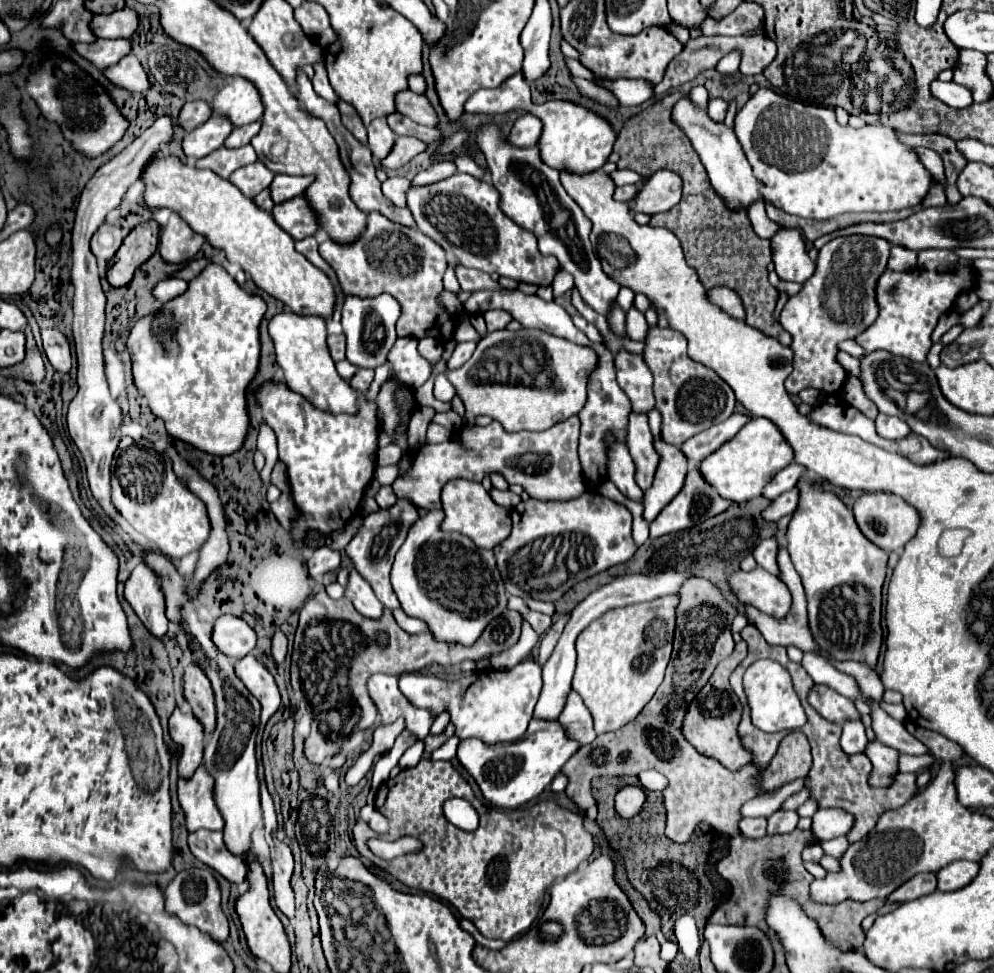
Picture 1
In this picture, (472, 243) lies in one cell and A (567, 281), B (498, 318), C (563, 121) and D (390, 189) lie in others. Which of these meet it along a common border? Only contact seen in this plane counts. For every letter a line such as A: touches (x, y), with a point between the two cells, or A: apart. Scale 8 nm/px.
A: touches (554, 276)
B: apart
C: apart
D: touches (406, 196)

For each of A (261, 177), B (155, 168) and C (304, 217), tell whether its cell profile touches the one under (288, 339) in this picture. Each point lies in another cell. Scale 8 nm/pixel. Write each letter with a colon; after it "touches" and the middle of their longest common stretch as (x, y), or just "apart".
A: apart
B: touches (306, 315)
C: apart

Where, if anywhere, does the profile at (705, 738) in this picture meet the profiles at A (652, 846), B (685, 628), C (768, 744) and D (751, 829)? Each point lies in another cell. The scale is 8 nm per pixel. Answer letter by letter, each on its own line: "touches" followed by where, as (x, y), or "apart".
A: apart
B: touches (683, 717)
C: touches (740, 740)
D: apart

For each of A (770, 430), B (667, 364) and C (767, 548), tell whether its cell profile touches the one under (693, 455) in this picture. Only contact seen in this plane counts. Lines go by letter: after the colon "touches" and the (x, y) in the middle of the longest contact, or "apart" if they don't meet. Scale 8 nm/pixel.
A: touches (724, 442)
B: touches (706, 429)
C: apart

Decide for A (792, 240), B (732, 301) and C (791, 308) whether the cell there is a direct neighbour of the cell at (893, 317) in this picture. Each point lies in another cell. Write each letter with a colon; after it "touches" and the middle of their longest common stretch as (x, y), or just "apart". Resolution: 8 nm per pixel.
A: apart
B: apart
C: touches (877, 304)

